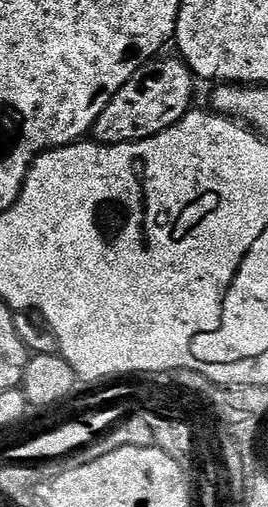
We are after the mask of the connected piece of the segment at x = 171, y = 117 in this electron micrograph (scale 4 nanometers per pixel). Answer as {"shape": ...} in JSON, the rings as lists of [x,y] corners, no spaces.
{"shape":[[[156,57],[146,63],[119,92],[105,105],[101,117],[97,117],[93,128],[93,139],[97,143],[132,143],[153,137],[181,121],[192,110],[191,98],[195,95],[196,76],[182,58],[163,59]]]}

